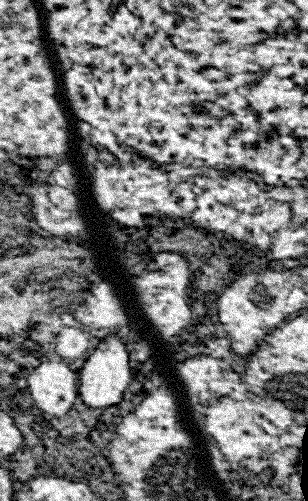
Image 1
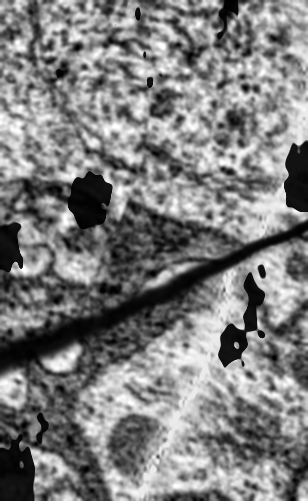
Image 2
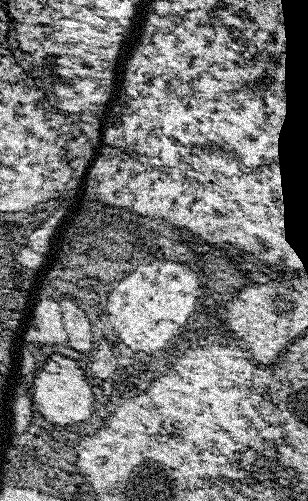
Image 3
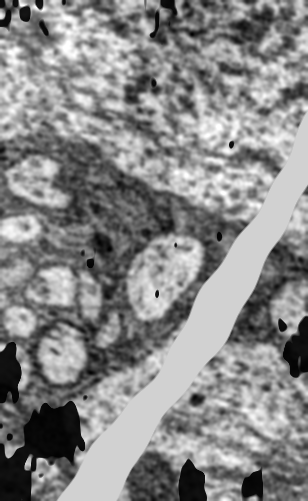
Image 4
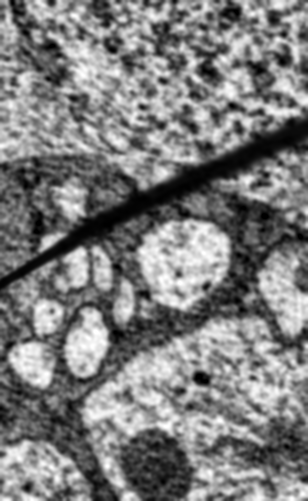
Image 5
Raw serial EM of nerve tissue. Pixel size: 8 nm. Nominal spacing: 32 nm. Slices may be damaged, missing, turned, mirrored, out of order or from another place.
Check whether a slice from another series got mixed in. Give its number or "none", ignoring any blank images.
none

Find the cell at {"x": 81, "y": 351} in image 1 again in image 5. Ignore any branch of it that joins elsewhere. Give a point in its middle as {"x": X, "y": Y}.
{"x": 48, "y": 318}

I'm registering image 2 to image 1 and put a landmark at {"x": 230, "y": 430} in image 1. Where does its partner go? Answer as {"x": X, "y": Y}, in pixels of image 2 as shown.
{"x": 242, "y": 376}

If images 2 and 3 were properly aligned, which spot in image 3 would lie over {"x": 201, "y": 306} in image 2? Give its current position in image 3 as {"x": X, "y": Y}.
{"x": 191, "y": 351}

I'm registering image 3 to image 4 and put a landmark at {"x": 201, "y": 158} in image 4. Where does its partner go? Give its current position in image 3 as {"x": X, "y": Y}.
{"x": 183, "y": 173}

